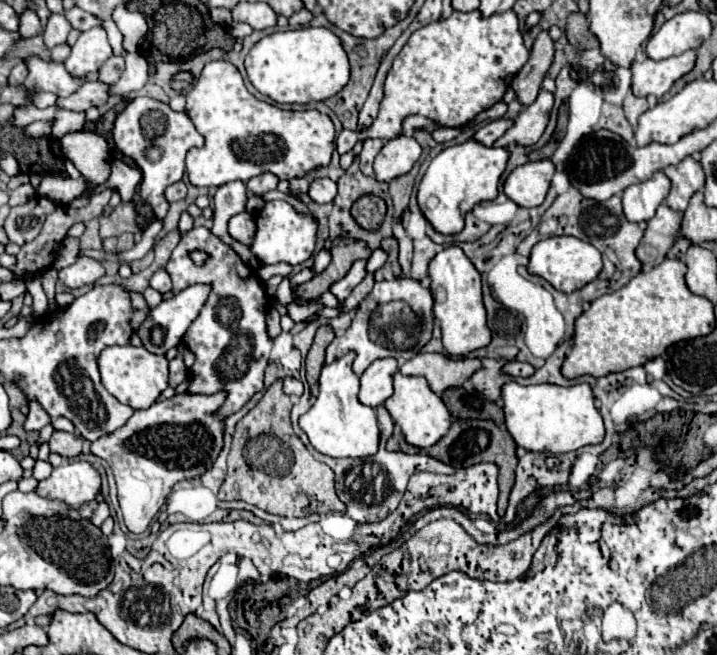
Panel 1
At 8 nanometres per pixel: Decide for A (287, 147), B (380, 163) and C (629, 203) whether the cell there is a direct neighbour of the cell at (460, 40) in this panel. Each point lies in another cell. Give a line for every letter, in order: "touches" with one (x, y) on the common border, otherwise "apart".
A: touches (335, 142)
B: touches (393, 138)
C: apart

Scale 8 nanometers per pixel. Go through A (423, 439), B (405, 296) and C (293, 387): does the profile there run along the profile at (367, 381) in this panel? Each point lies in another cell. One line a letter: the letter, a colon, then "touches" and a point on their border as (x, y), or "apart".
A: touches (392, 387)
B: touches (376, 359)
C: apart

